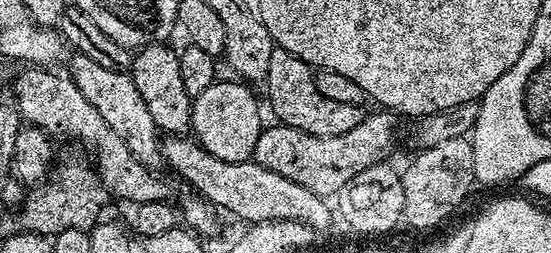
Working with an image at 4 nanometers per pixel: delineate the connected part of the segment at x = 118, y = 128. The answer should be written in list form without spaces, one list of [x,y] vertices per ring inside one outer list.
[[[74,54],[69,67],[73,84],[87,97],[95,109],[99,109],[99,117],[111,125],[111,129],[131,149],[131,153],[144,167],[157,169],[162,166],[161,140],[155,121],[151,121],[151,112],[147,110],[147,101],[139,97],[139,89],[135,89],[135,81],[132,74],[116,71],[115,69],[103,69],[103,65],[91,61],[91,57],[83,57]]]

